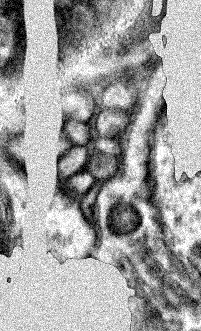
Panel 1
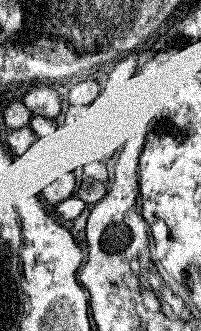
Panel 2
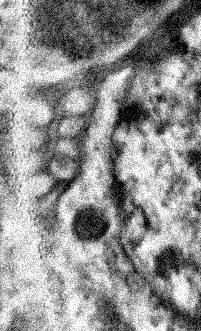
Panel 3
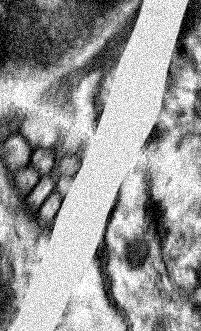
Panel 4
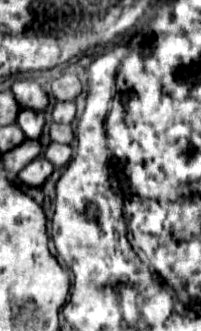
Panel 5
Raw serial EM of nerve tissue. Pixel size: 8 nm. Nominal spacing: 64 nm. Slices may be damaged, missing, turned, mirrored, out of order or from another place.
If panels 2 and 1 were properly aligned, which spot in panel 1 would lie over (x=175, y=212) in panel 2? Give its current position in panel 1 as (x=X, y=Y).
(x=184, y=198)

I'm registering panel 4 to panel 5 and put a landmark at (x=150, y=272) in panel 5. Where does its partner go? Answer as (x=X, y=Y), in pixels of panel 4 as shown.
(x=190, y=307)

